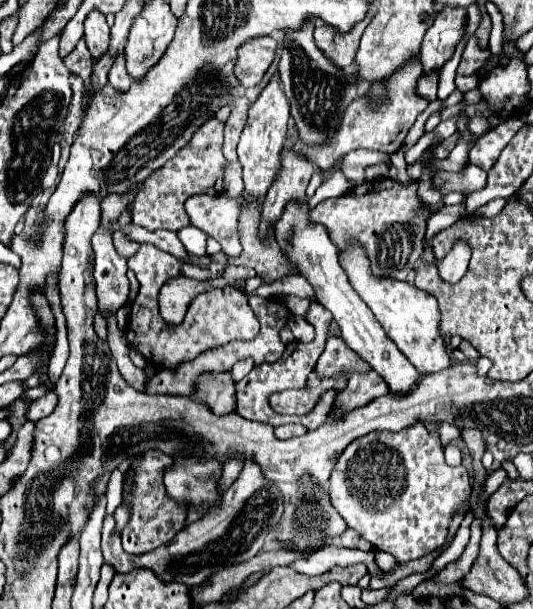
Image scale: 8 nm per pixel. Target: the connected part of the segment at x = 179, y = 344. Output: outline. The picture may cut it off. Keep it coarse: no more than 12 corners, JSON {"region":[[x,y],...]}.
{"region":[[140,245],[126,337],[148,363],[176,371],[200,353],[258,335],[242,291],[198,295],[180,325],[158,291],[182,261]]}

